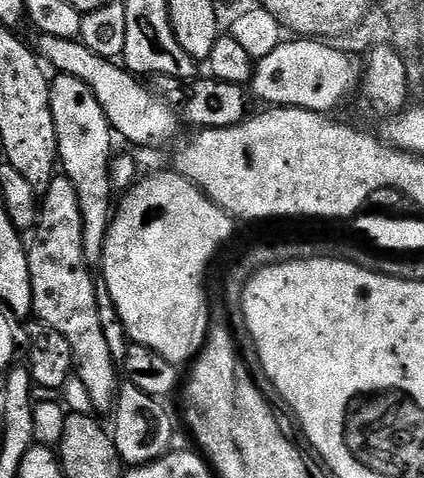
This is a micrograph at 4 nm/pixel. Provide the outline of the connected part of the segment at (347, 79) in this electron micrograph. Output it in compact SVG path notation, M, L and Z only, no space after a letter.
M290 38L272 54L268 54L263 60L257 61L254 65L254 76L250 79L248 88L258 100L263 100L263 105L277 106L280 108L303 108L323 114L333 113L333 108L338 108L346 100L349 92L357 93L362 78L362 64L359 61L350 60L346 52L333 48L333 43L323 42L318 38Z

